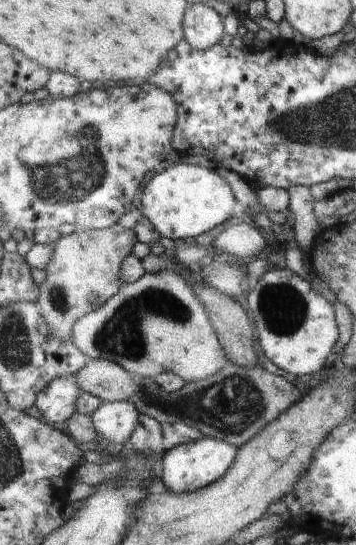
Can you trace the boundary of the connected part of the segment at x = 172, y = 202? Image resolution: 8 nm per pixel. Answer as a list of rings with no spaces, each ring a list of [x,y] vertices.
[[[174,164],[154,174],[144,186],[142,211],[161,235],[175,241],[193,240],[234,217],[240,211],[237,195],[228,179],[216,169],[196,164]]]

